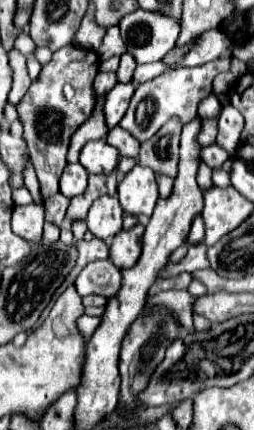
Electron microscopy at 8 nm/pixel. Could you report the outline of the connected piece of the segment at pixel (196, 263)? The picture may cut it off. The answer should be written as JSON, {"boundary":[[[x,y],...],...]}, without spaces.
{"boundary":[[[203,243],[195,245],[195,247],[189,247],[189,253],[183,257],[183,261],[167,263],[167,277],[175,277],[179,273],[193,273],[193,271],[199,271],[199,269],[207,269],[209,261],[207,261],[205,251],[207,251],[207,247]]]}

